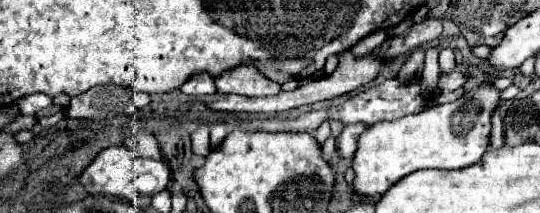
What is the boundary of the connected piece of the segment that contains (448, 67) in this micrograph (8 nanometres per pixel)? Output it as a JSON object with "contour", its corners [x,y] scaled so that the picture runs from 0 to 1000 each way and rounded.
{"contour":[[[820,230],[817,258],[813,258],[813,315],[817,315],[817,343],[835,343],[843,324],[843,258],[839,258],[839,230]]]}

